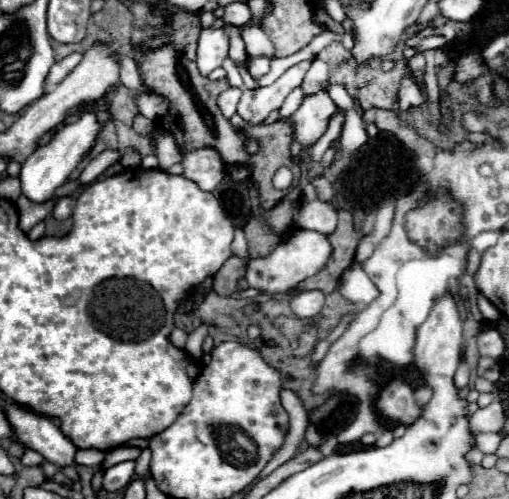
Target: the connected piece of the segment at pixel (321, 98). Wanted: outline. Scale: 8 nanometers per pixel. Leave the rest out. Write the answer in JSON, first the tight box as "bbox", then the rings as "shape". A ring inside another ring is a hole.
{"bbox":[291,90,335,148],"shape":[[[319,90],[303,98],[301,106],[291,114],[291,136],[303,148],[313,146],[327,130],[331,116],[335,114],[335,102],[327,90]]]}

